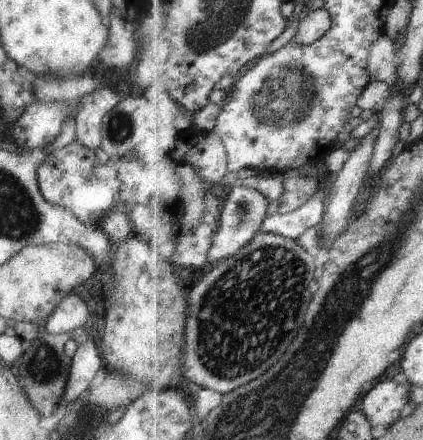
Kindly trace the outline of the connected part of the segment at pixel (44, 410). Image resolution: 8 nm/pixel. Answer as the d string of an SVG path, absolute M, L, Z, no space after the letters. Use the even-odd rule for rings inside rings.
M41 330L40 335L27 344L18 359L17 380L29 402L38 410L41 417L49 416L59 405L59 399L66 383L71 358L64 354L64 343L71 339L71 332L47 334Z

